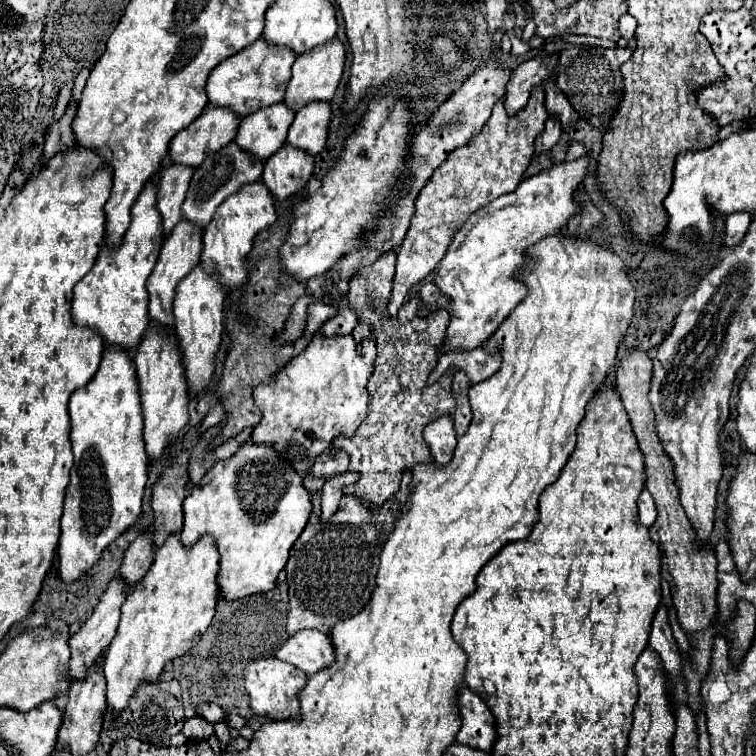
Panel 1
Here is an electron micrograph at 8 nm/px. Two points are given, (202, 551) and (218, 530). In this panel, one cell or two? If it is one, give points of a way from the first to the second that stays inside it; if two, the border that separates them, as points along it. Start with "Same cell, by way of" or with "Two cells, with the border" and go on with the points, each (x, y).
Two cells, with the border (179, 534), (182, 545), (187, 548), (194, 546), (205, 536), (212, 537), (216, 542), (220, 552), (219, 571), (216, 579), (220, 597)

